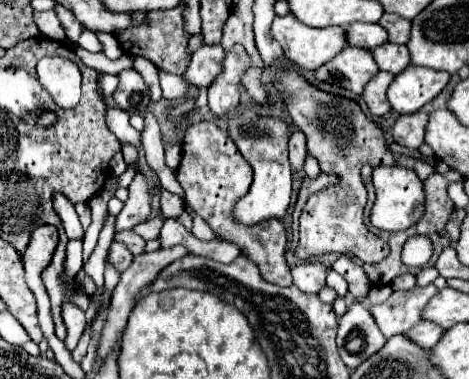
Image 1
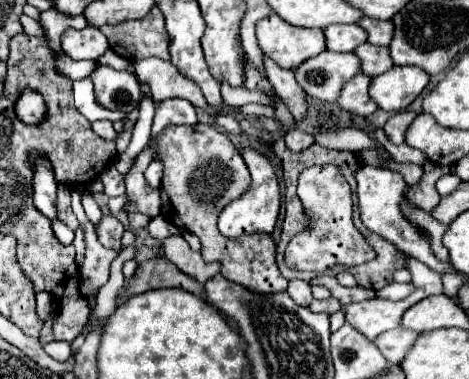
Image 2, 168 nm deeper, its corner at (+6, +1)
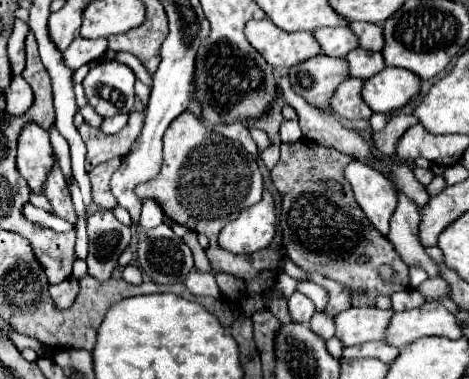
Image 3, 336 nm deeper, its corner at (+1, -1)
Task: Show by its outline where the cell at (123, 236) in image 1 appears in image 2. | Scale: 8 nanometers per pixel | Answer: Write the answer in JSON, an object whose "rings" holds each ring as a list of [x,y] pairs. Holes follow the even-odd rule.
{"rings":[[[105,214],[101,218],[101,224],[97,228],[97,238],[99,242],[105,246],[105,248],[113,248],[113,250],[119,250],[121,248],[121,236],[123,236],[123,224],[111,216],[111,214]]]}

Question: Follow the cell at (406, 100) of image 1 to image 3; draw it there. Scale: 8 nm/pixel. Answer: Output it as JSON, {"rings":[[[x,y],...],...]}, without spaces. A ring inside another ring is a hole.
{"rings":[[[386,66],[374,78],[364,80],[362,100],[372,112],[392,114],[420,94],[420,78],[402,68]]]}

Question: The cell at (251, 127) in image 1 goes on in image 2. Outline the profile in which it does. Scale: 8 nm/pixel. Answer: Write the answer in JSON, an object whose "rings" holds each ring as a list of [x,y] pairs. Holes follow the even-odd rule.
{"rings":[[[245,144],[241,148],[241,156],[251,172],[251,184],[241,198],[229,202],[219,214],[219,230],[223,236],[229,236],[229,238],[237,238],[253,232],[273,232],[273,226],[277,222],[279,208],[281,208],[281,190],[279,190],[279,180],[277,180],[273,162],[251,144]]]}

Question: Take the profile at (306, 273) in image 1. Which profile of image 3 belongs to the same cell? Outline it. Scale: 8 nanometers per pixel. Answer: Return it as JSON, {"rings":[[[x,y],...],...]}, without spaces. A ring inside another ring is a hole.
{"rings":[[[294,292],[288,298],[288,312],[290,312],[294,322],[308,322],[312,318],[312,314],[316,312],[316,308],[314,308],[314,302],[310,298],[306,298],[300,292]]]}

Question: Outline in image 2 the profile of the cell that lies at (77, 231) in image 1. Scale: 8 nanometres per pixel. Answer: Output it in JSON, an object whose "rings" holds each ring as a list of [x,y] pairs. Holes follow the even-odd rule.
{"rings":[[[35,156],[35,166],[33,166],[33,204],[39,212],[43,212],[47,218],[55,220],[57,218],[57,180],[49,168],[49,164],[45,164],[45,160],[41,160],[41,156]]]}

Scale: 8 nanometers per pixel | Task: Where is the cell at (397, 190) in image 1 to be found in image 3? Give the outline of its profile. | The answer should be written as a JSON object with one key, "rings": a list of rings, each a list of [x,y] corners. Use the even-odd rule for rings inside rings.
{"rings":[[[352,160],[344,166],[344,178],[350,182],[354,196],[368,220],[386,236],[390,216],[398,202],[392,182],[384,178],[378,170],[358,160]]]}

